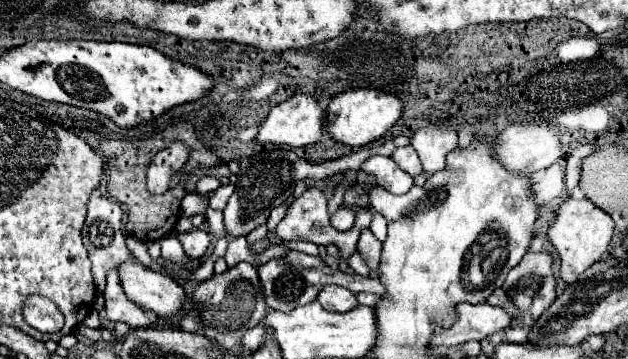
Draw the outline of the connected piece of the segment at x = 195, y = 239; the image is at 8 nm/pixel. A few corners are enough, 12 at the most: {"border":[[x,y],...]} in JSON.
{"border":[[202,229],[178,235],[184,253],[200,259],[210,247],[210,235]]}

